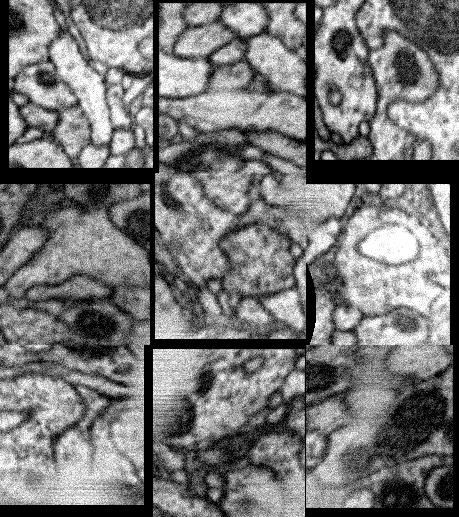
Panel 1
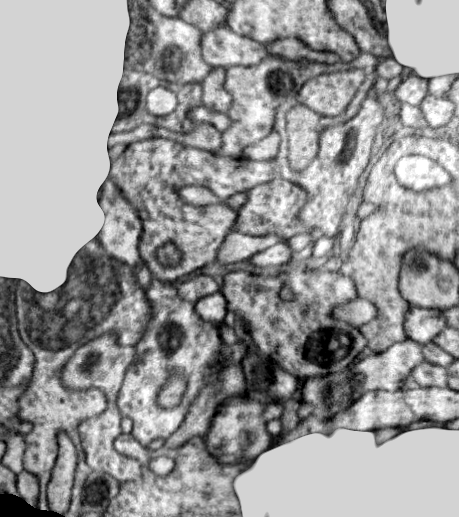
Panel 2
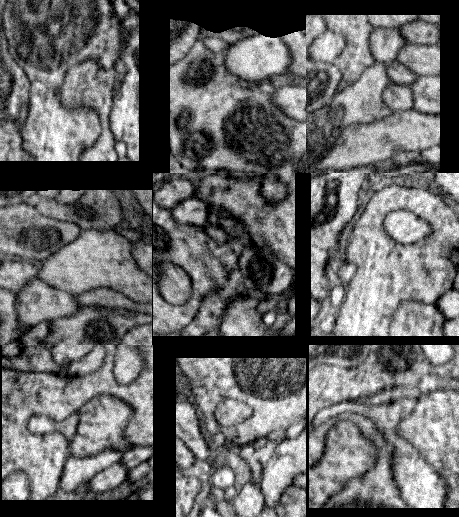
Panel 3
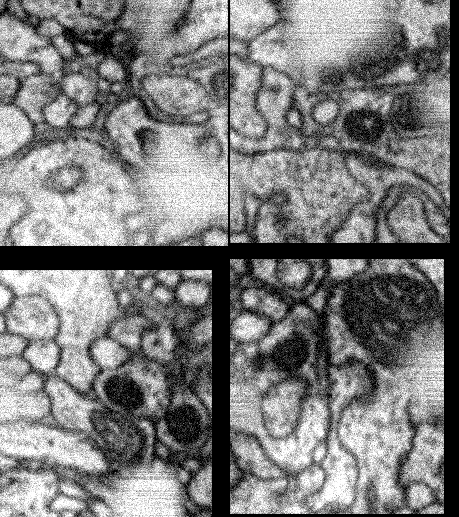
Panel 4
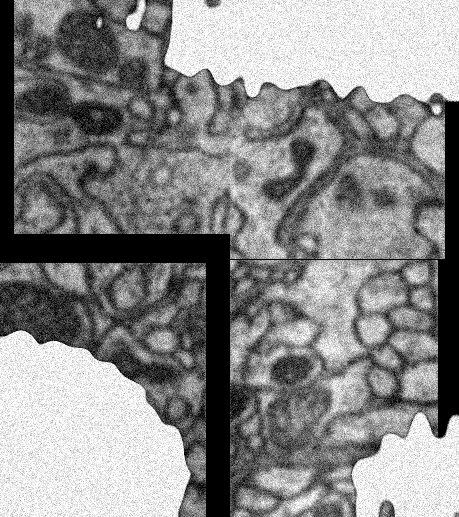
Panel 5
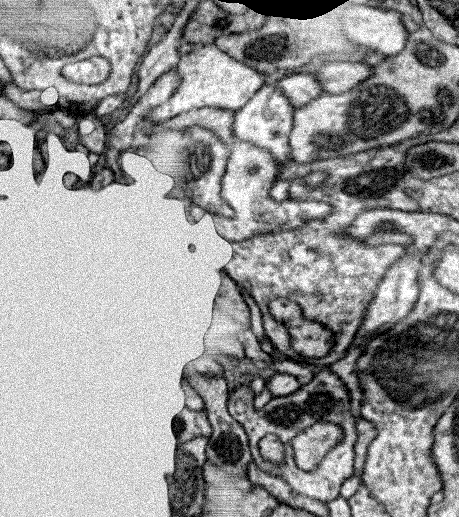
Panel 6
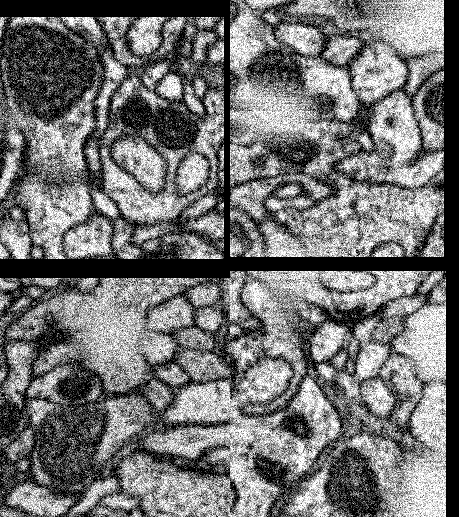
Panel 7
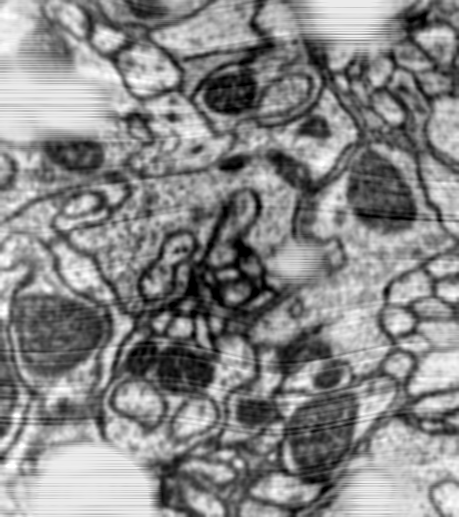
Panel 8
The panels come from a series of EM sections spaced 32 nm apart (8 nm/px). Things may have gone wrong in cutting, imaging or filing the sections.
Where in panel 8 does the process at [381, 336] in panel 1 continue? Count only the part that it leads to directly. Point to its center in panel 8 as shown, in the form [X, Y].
[417, 285]

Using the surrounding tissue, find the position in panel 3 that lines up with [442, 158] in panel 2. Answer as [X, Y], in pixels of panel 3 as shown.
[427, 210]

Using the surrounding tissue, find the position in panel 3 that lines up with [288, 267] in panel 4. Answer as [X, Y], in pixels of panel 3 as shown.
[21, 485]

